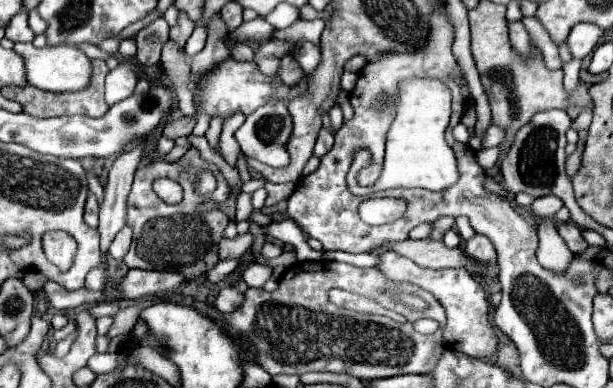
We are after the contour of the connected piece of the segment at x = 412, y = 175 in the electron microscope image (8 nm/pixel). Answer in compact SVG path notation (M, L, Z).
M406 80L398 90L396 118L388 132L386 160L380 178L372 186L358 184L358 172L368 164L366 150L354 154L352 168L348 172L348 188L352 194L366 196L388 188L428 188L444 190L458 180L458 162L452 148L444 140L444 130L451 117L451 92L440 80Z

